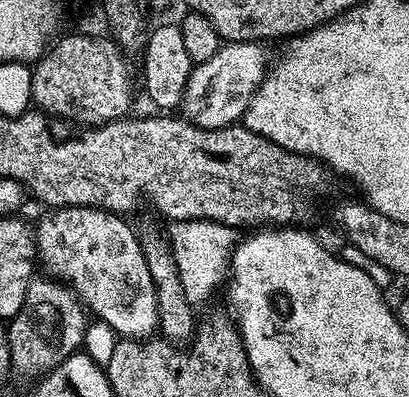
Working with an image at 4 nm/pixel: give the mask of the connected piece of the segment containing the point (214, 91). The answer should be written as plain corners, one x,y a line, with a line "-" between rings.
259,42
224,43
220,51
210,57
210,61
195,64
184,90
183,118
196,127
203,127
205,131
230,127
243,120
244,112
252,104
266,74
264,51
260,47
263,46

